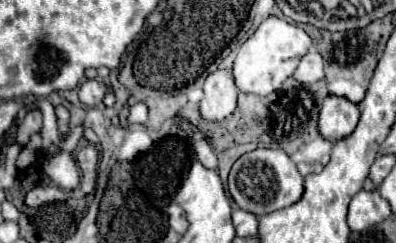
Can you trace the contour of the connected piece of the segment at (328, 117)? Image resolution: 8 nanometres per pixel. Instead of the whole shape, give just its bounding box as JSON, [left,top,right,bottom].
[319,96,359,142]

